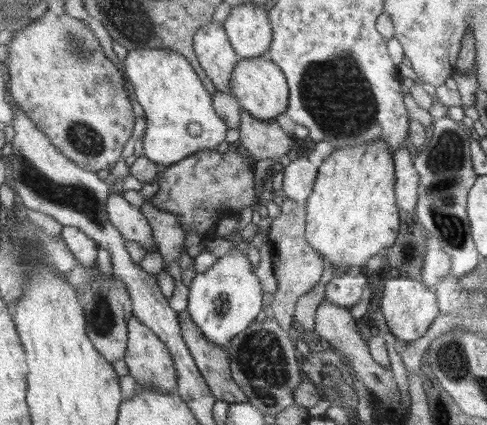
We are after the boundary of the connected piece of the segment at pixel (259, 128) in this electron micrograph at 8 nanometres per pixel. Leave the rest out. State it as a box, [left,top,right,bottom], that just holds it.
[238,110,293,162]

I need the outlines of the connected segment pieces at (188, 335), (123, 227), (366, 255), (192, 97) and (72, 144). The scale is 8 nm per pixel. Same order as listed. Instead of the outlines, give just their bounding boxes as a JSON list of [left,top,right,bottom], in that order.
[[177,311,249,404],[106,192,158,253],[304,140,400,273],[123,48,228,165],[6,12,136,172]]

